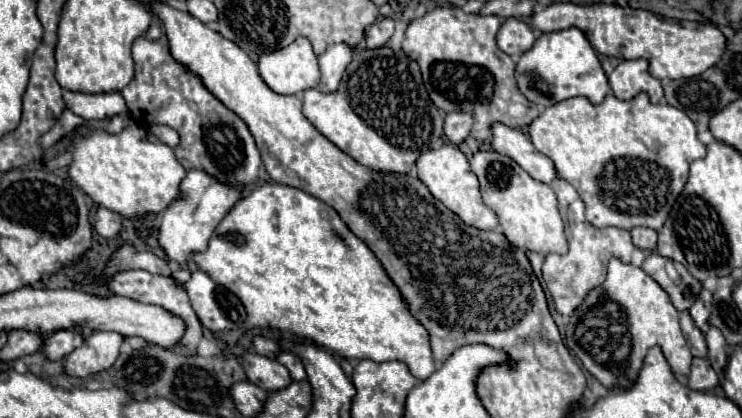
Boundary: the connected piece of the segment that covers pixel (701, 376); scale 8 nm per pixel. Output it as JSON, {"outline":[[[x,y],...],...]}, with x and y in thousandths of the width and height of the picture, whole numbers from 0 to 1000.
{"outline":[[[938,854],[933,864],[933,888],[927,897],[927,926],[938,935],[954,935],[962,931],[965,921],[968,921],[968,897],[957,878],[957,868],[951,859]]]}

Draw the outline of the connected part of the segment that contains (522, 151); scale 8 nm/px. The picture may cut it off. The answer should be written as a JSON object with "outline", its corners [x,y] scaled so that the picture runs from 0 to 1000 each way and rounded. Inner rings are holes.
{"outline":[[[666,294],[660,347],[674,371],[693,380],[722,433],[741,438],[749,423],[747,390],[736,371],[722,361],[714,328],[706,323],[701,309],[690,309],[677,294]]]}

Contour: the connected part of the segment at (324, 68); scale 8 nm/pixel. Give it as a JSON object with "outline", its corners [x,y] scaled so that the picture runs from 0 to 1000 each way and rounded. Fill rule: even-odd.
{"outline":[[[456,103],[450,112],[445,112],[437,132],[429,136],[431,146],[431,175],[434,175],[434,189],[431,189],[431,203],[429,213],[437,218],[437,222],[447,222],[456,213],[456,199],[469,160],[469,151],[474,146],[474,112],[466,108],[466,103]]]}

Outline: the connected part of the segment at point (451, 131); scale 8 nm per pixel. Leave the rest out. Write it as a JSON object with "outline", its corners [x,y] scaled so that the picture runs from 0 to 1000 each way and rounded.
{"outline":[[[609,266],[598,285],[598,318],[609,342],[620,347],[633,323],[636,294],[639,294],[639,280],[628,275],[628,266]]]}

